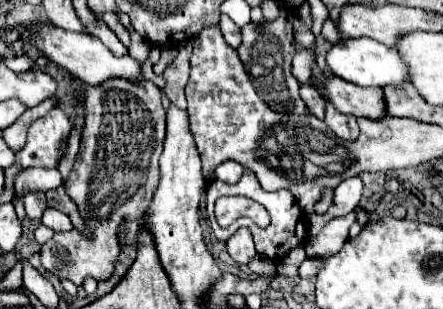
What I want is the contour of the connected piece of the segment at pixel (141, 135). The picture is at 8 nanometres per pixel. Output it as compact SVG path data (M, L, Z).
M108 78L98 86L86 84L86 126L82 132L80 152L66 180L66 194L70 194L70 198L78 206L78 212L92 236L86 236L76 228L72 228L70 232L56 232L40 250L42 266L48 272L54 272L58 278L68 278L78 286L82 286L82 280L86 276L92 276L98 282L112 276L122 250L118 236L122 224L140 220L146 214L154 190L160 182L158 158L162 154L164 142L164 118L166 110L160 100L160 88L150 80L132 82L126 78Z

